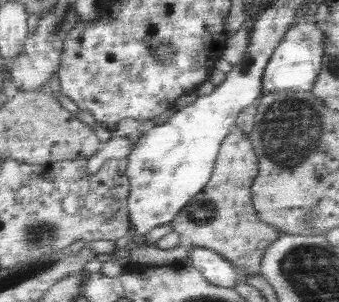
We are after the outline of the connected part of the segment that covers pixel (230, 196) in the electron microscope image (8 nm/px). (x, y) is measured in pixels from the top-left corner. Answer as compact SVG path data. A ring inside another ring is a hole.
M238 126L232 127L231 132L224 138L219 150L210 182L203 187L204 191L199 191L200 193L204 193L204 197L196 194L196 199L191 199L192 203L188 202L183 207L184 211L180 210L178 217L172 223L169 223L173 231L179 233L182 237L181 245L186 245L186 247L206 247L206 249L219 253L223 258L231 261L237 267L237 273L240 277L242 275L246 277L250 274L261 275L260 266L262 265L266 249L274 244L276 239L279 239L282 234L277 227L259 219L258 211L255 211L255 206L252 203L251 185L255 181L258 172L257 155L250 139L242 128Z

